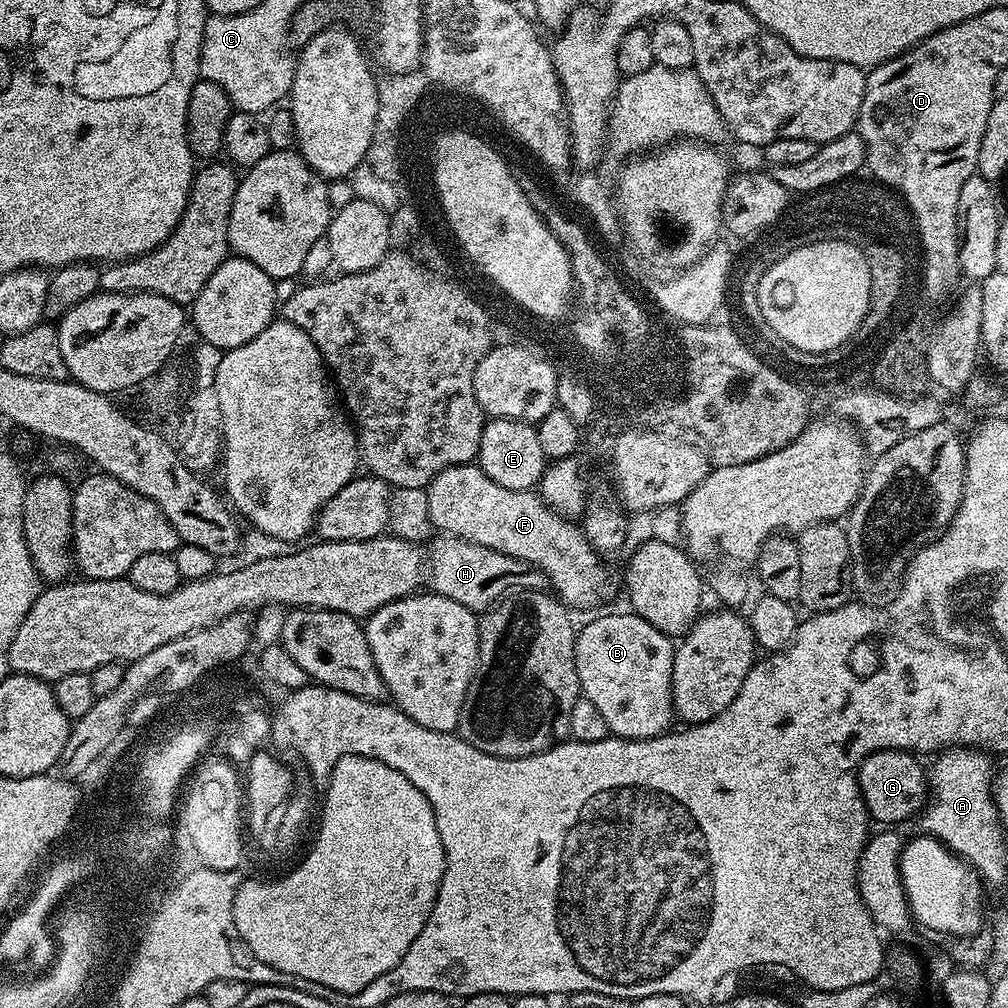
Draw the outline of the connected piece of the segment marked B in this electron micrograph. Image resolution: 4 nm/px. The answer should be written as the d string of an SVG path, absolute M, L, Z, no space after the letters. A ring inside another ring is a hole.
M625 610L590 621L576 633L574 662L578 666L578 682L583 699L594 702L613 737L622 740L649 740L664 735L673 727L672 670L676 666L674 644L669 636L650 626L646 618Z

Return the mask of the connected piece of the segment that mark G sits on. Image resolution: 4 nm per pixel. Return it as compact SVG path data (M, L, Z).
M887 748L870 754L860 764L860 796L864 800L867 815L871 819L873 816L880 826L900 826L896 824L910 819L912 815L915 817L925 807L930 780L925 765L923 768L916 760L919 759L913 753Z

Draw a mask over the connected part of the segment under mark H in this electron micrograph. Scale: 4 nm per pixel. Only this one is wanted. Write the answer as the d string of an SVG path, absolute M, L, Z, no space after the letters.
M443 534L433 535L432 545L426 548L426 584L440 596L462 602L472 612L483 614L509 591L508 576L520 576L529 571L524 560L510 558L490 546L478 546L469 540Z

